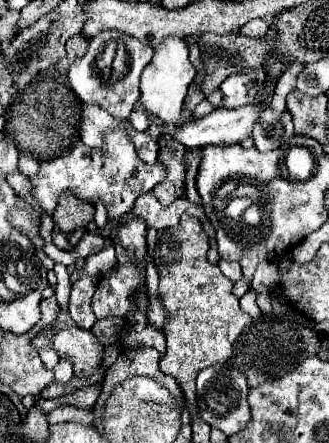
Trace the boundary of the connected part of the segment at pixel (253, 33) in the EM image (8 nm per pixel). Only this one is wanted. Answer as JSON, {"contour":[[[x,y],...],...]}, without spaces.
{"contour":[[[254,19],[254,21],[248,21],[244,27],[240,27],[240,33],[248,35],[248,37],[262,37],[262,35],[266,35],[268,27],[270,25],[264,19]]]}

